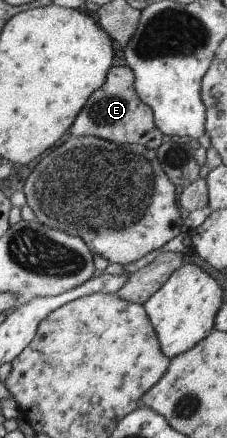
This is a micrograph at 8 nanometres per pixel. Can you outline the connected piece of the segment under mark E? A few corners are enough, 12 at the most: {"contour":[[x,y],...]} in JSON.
{"contour":[[125,64],[111,66],[69,128],[73,138],[161,145]]}

